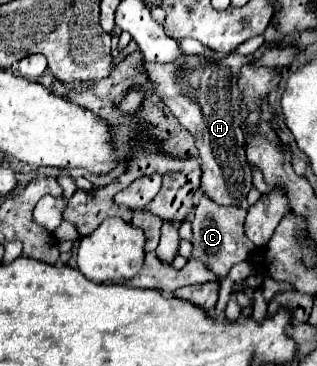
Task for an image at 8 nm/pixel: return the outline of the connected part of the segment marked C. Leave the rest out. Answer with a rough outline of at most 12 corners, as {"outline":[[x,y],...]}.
{"outline":[[202,194],[192,216],[192,256],[218,278],[256,248],[246,208]]}

